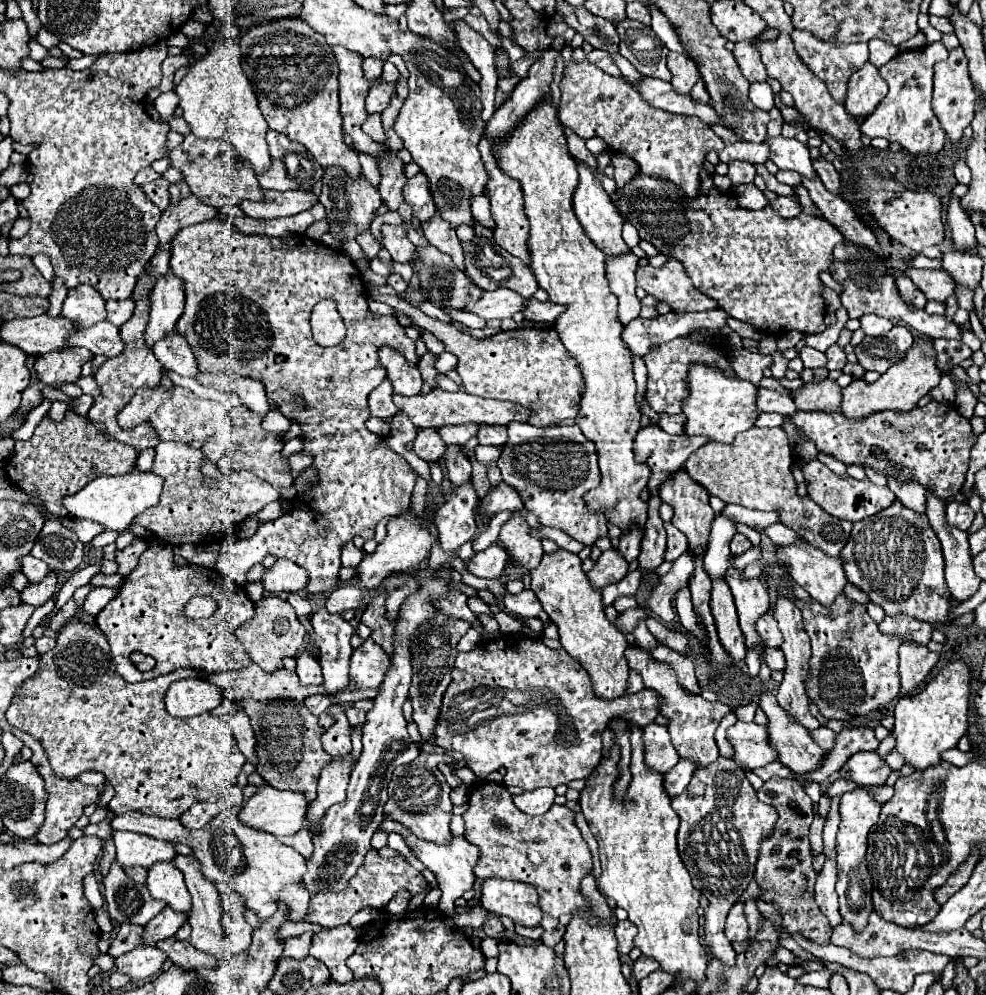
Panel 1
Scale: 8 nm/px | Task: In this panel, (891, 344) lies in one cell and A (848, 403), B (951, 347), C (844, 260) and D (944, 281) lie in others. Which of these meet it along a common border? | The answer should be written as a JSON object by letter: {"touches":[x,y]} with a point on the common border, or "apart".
{"A":{"touches":[901,360]},"B":"apart","C":{"touches":[907,327]},"D":"apart"}

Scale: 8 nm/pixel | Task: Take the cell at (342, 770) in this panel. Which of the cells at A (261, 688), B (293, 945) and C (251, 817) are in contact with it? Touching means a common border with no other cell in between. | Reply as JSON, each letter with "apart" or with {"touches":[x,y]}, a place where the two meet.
{"A":{"touches":[318,779]},"B":"apart","C":{"touches":[306,813]}}

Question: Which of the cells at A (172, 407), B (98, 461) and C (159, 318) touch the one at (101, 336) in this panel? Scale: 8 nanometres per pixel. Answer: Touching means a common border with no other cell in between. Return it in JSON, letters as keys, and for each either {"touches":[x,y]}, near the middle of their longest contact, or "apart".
{"A":"apart","B":"apart","C":"apart"}

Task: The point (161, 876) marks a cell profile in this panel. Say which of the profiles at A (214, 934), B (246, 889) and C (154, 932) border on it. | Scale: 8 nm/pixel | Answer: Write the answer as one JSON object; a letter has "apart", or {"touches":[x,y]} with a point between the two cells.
{"A":{"touches":[185,884]},"B":"apart","C":{"touches":[174,910]}}

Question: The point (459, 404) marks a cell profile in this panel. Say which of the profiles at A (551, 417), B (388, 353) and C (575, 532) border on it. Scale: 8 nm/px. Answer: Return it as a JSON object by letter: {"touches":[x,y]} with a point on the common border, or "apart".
{"A":{"touches":[502,400]},"B":{"touches":[406,395]},"C":{"touches":[517,421]}}

